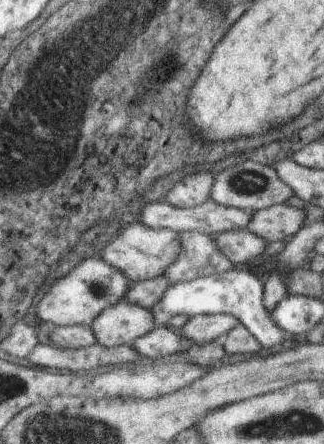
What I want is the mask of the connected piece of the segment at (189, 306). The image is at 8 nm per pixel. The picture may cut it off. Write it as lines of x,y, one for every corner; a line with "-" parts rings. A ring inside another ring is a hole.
234,266
221,274
196,278
190,282
178,282
170,286
150,312
153,313
155,327
165,326
166,321
176,314
188,315
189,318
204,314
230,314
250,330
264,349
272,349
283,342
282,330
272,321
270,312
264,307
263,284
264,278
260,273
244,266

